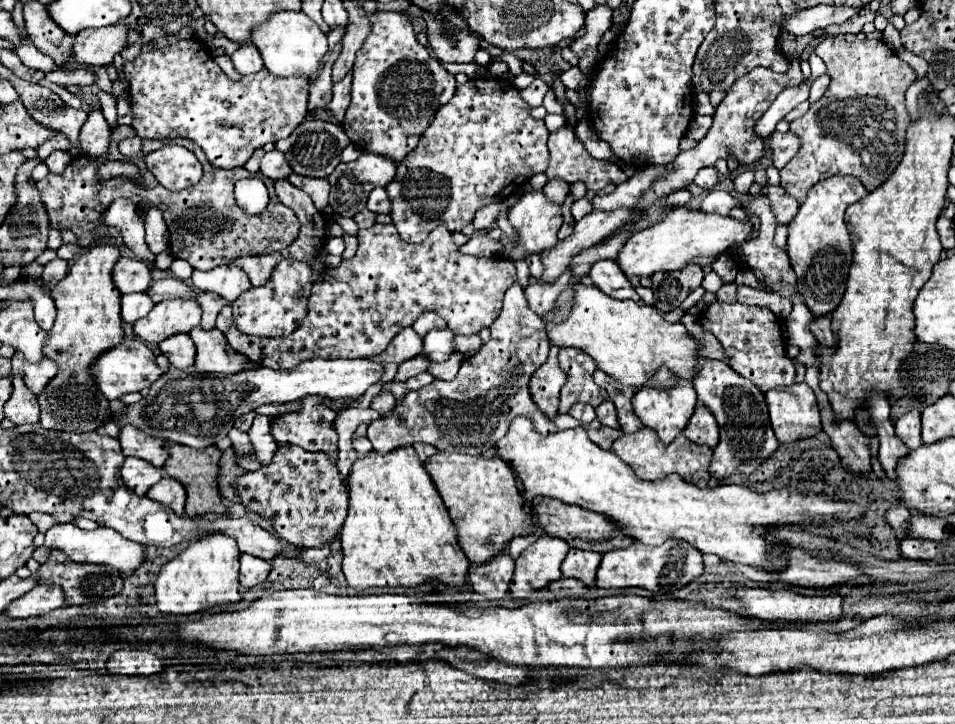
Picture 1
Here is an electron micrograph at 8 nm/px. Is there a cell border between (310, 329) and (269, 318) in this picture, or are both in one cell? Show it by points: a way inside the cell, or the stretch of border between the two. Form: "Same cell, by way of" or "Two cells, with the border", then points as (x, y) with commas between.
Two cells, with the border (231, 306), (235, 326), (242, 333), (258, 337), (286, 338), (294, 333), (308, 316), (308, 301), (315, 283)

